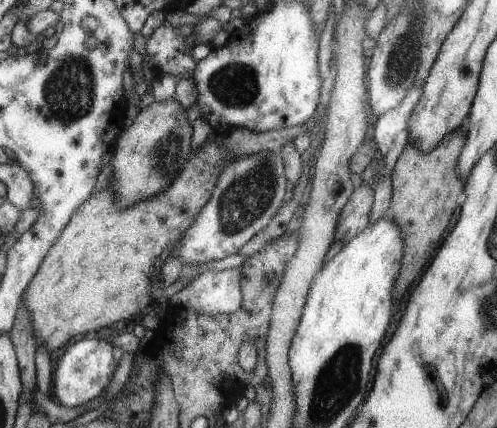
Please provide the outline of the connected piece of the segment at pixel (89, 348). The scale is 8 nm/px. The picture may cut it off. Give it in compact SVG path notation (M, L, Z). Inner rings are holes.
M86 336L68 346L64 352L53 360L52 368L52 396L58 398L58 402L68 408L82 406L96 398L106 386L109 386L114 370L118 366L114 358L112 344L104 340L102 336Z

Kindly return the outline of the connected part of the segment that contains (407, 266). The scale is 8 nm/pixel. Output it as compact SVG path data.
M470 121L464 124L458 131L444 138L440 146L436 146L430 154L420 152L418 148L406 147L398 157L392 171L392 200L390 212L394 216L394 222L403 230L404 256L403 268L400 269L399 278L396 281L396 298L400 298L408 284L416 280L420 274L420 268L428 264L434 250L438 248L448 222L458 206L458 196L462 194L465 180L459 175L459 158L467 142L466 129L470 128Z

